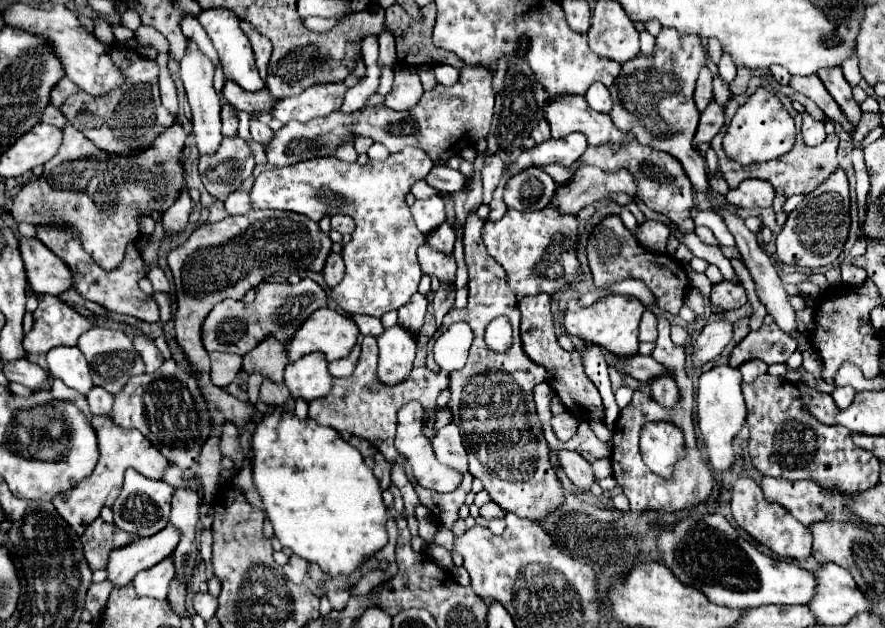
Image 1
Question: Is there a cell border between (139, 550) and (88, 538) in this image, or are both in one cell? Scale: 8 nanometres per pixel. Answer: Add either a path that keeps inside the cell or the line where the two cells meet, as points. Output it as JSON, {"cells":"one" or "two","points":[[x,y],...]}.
{"cells":"two","points":[[106,569],[109,554],[114,549],[122,548],[125,547],[127,544],[133,543],[138,537]]}

